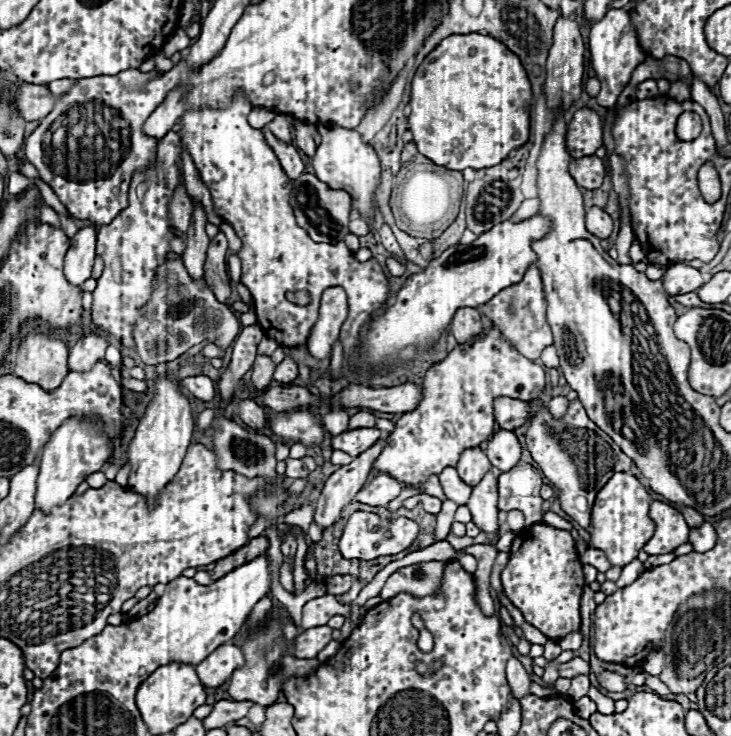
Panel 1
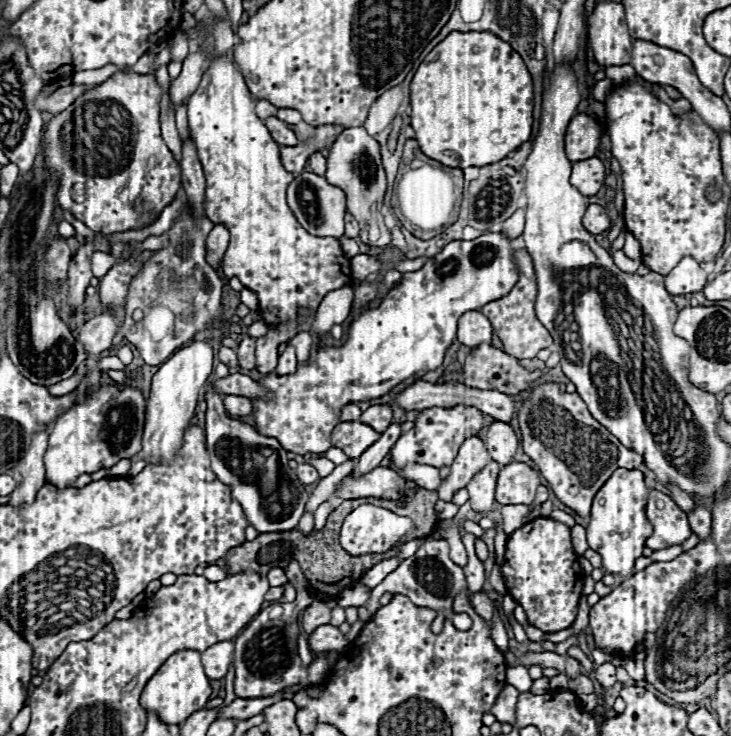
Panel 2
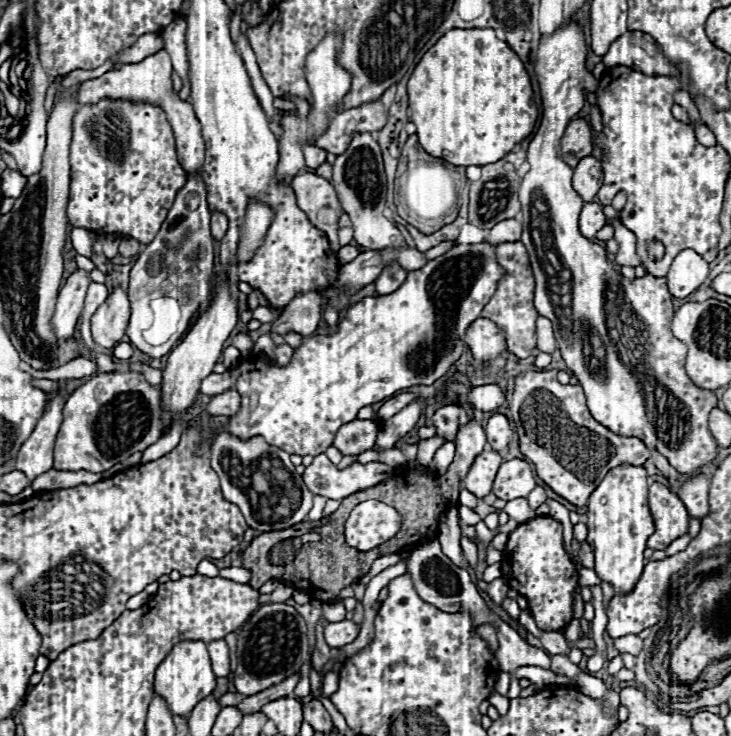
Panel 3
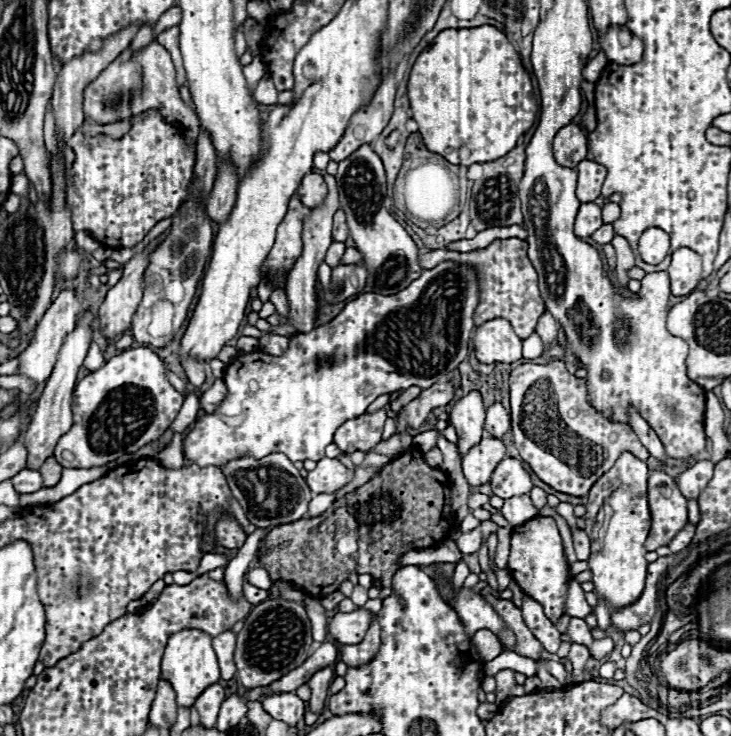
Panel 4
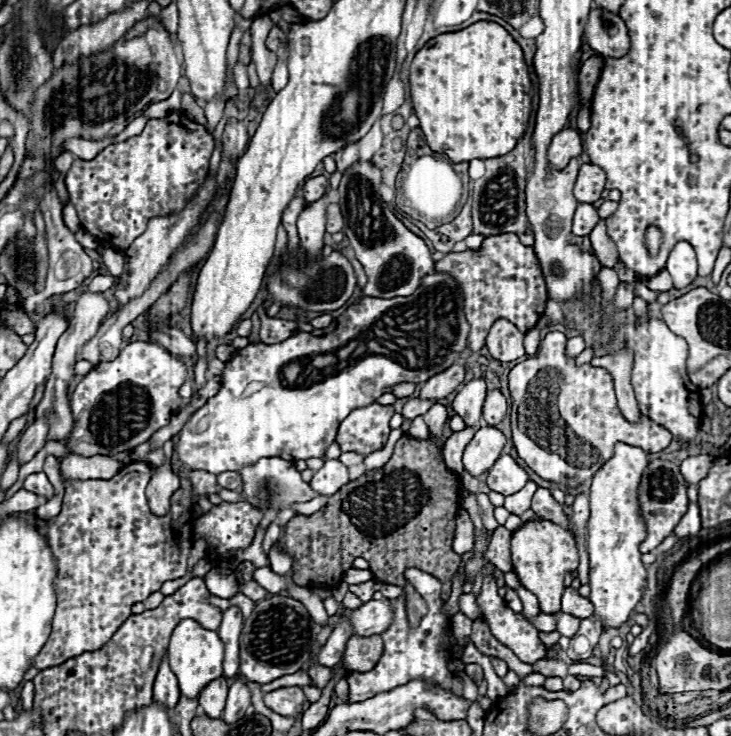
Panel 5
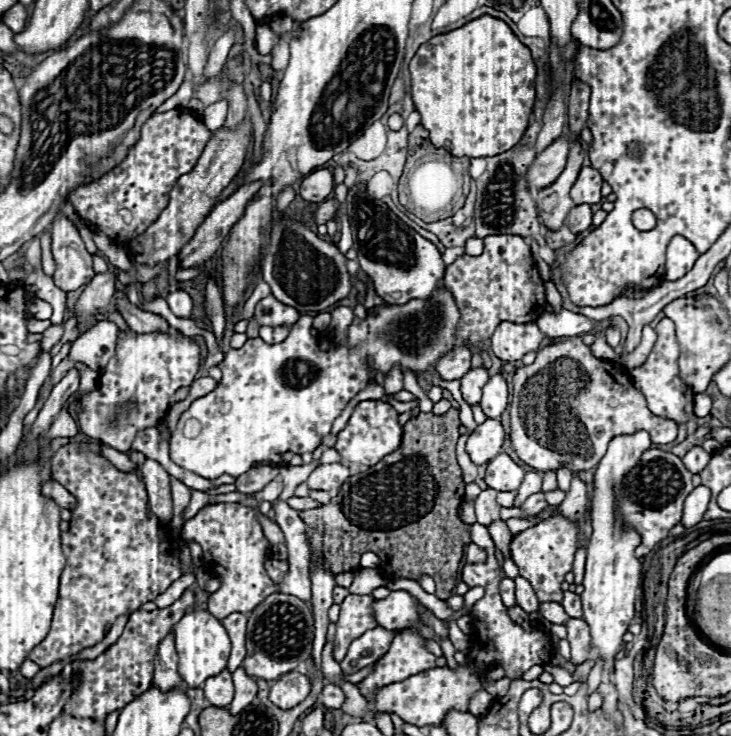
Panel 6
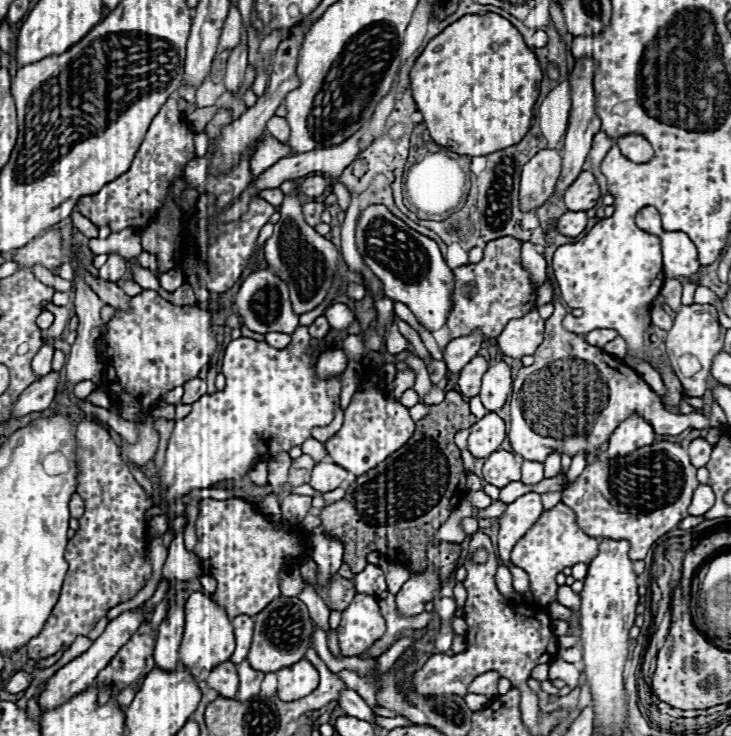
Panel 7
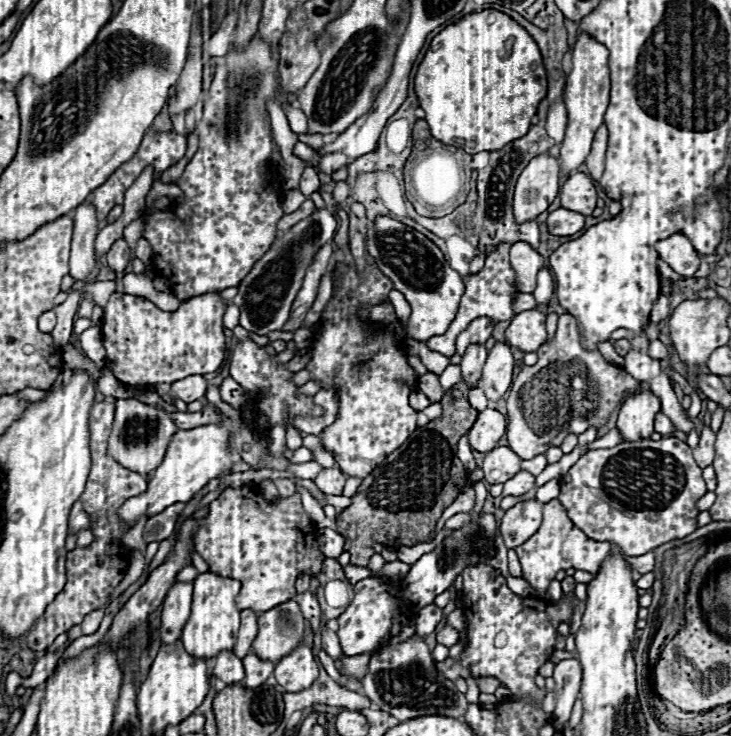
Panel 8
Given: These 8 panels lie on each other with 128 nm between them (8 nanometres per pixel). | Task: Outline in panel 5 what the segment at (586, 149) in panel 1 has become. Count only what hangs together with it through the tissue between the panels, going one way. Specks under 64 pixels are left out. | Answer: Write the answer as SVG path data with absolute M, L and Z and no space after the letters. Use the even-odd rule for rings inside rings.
M566 128L562 132L558 132L550 146L548 146L548 154L546 154L546 160L548 160L548 166L552 170L562 170L568 166L570 158L574 156L580 156L582 154L582 138L576 130L572 128Z

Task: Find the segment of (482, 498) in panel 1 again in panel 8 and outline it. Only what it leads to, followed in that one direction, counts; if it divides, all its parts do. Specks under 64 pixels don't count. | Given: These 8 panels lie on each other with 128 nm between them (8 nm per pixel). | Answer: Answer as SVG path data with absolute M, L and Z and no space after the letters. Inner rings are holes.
M486 408L484 412L478 414L478 420L470 428L468 440L474 450L490 452L492 448L496 448L504 432L506 432L506 418L498 410Z

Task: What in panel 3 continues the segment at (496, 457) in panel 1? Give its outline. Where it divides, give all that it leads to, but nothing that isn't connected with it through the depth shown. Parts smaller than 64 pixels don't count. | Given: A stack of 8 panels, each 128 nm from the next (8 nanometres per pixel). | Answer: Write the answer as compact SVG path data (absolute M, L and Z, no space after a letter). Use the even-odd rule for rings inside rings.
M496 412L488 420L484 430L486 430L486 436L488 436L488 446L494 448L494 450L506 448L510 444L510 440L512 440L512 434L514 434L510 424L508 424L508 418L504 414L500 414L500 412Z

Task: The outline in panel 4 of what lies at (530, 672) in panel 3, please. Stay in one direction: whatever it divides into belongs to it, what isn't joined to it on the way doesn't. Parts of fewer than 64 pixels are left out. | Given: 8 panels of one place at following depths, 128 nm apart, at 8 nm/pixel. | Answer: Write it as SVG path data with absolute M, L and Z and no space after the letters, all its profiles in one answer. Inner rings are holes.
M500 670L494 678L496 678L496 702L502 704L510 696L510 688L514 686L514 672Z

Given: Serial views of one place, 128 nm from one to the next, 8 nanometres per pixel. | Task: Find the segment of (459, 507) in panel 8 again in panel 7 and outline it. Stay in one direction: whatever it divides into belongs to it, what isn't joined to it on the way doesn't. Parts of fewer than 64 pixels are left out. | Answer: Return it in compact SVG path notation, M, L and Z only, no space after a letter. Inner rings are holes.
M478 490L478 492L468 492L464 500L468 500L474 508L488 508L488 506L494 502L494 500L488 498L482 490Z

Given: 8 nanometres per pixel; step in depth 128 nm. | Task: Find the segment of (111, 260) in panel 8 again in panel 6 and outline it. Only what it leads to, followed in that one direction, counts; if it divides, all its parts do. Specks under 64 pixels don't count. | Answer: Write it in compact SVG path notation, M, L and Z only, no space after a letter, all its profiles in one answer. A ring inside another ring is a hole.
M108 266L108 270L104 274L96 274L96 278L92 278L92 282L86 286L86 290L82 292L82 296L78 298L76 304L76 320L78 320L78 330L84 330L84 322L90 316L96 316L102 312L102 308L106 308L116 292L116 268Z

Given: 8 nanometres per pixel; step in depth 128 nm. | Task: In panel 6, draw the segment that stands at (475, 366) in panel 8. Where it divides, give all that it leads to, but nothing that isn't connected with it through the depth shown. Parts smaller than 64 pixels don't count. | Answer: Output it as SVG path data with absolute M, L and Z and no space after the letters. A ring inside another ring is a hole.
M484 366L480 368L470 368L462 378L462 396L468 404L478 404L482 396L482 386L488 382L488 370Z

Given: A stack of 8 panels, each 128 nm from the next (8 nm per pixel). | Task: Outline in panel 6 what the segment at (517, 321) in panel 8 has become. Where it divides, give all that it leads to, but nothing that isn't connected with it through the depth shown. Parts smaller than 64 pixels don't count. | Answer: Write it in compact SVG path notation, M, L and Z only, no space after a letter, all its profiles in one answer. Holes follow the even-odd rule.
M502 322L492 334L492 352L504 362L514 362L528 352L536 352L542 340L544 334L536 322Z

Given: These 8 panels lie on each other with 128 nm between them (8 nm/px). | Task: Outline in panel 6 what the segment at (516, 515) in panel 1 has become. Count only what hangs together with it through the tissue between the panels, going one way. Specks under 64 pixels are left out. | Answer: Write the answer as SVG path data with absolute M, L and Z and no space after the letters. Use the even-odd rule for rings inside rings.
M526 472L522 486L518 488L518 498L514 502L514 506L520 506L530 494L536 494L542 490L542 476L538 472Z

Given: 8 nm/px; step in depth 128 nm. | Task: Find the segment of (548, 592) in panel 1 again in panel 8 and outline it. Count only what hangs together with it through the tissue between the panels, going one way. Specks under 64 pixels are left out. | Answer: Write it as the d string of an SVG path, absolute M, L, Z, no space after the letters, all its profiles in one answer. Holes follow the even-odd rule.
M550 500L544 504L544 518L542 518L538 532L534 536L530 536L524 544L520 544L516 548L516 554L522 564L522 576L528 578L530 586L540 596L544 596L550 580L554 580L558 570L576 568L576 570L586 570L586 572L596 574L600 570L602 562L610 554L610 544L608 542L594 542L594 540L586 538L586 534L570 522L564 506L558 500Z

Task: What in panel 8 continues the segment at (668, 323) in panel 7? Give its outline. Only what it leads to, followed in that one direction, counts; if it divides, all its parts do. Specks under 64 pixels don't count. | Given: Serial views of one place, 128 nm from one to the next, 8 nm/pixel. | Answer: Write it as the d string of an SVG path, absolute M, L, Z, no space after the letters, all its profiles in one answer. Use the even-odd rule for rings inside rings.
M660 294L651 310L650 320L652 320L652 322L666 320L666 318L669 318L671 311L672 310L669 307L668 297L664 296L664 294Z

